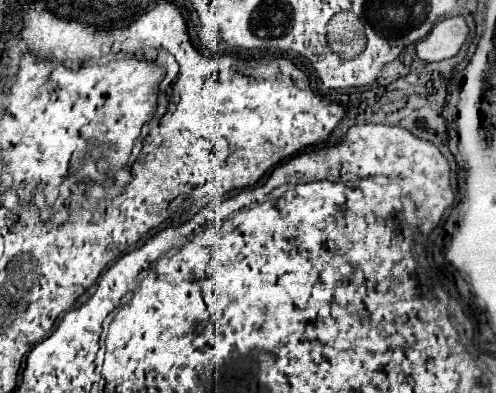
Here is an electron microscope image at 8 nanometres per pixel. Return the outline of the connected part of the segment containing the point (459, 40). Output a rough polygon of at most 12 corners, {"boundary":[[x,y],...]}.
{"boundary":[[462,16],[440,20],[416,42],[416,56],[440,62],[458,54],[468,36]]}

